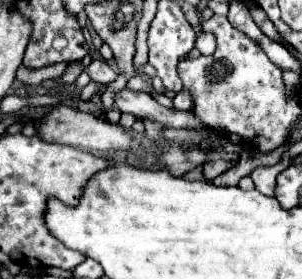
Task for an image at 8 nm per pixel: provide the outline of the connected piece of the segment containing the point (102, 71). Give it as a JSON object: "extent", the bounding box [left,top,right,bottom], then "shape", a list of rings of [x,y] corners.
{"extent":[85,60,117,84],"shape":[[[93,60],[93,62],[85,68],[85,72],[89,74],[91,80],[101,82],[101,84],[109,84],[109,82],[115,82],[115,80],[117,80],[115,68],[113,68],[109,62],[105,62],[105,60]]]}

